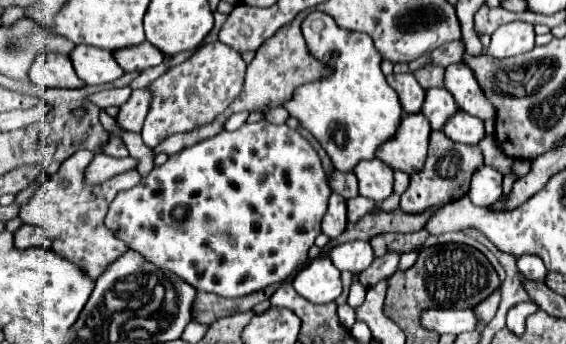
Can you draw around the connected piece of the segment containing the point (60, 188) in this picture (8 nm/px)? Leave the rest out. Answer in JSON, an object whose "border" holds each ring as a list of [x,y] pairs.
{"border":[[[78,150],[70,158],[66,158],[60,164],[60,170],[46,184],[42,184],[20,208],[18,216],[24,224],[42,226],[52,240],[52,250],[76,264],[92,282],[96,282],[96,278],[100,278],[100,274],[128,250],[128,246],[104,226],[108,206],[118,192],[130,190],[132,186],[140,184],[142,176],[132,170],[118,174],[102,184],[86,184],[84,176],[92,160],[94,152],[90,150]]]}

